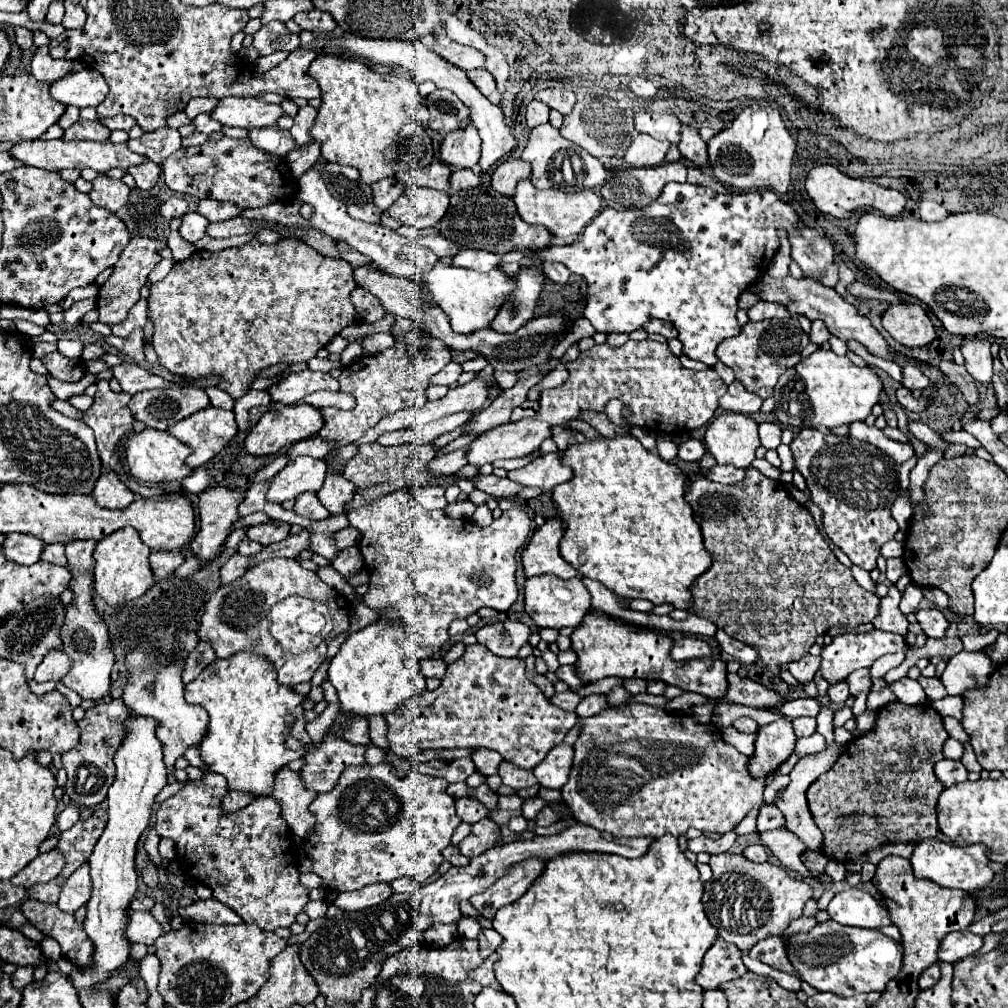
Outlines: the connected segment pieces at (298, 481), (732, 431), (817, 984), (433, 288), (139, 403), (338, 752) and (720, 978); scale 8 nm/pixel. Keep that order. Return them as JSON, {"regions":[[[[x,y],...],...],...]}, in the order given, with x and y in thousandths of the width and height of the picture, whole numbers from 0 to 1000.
{"regions":[[[[296,453],[272,471],[270,481],[264,489],[266,497],[280,499],[294,495],[300,489],[315,489],[323,473],[323,457],[310,453]]],[[[716,410],[700,426],[700,445],[714,461],[740,465],[752,443],[752,420],[742,412]]],[[[829,914],[812,916],[802,926],[790,926],[780,932],[782,951],[786,953],[790,967],[812,983],[821,983],[833,989],[845,989],[851,985],[879,981],[879,975],[893,965],[895,938],[879,930],[869,922],[839,920]]],[[[435,259],[429,265],[429,269],[421,271],[421,275],[417,275],[415,279],[425,287],[429,299],[435,305],[438,305],[440,311],[446,314],[448,326],[452,330],[468,330],[472,326],[486,324],[496,303],[502,299],[504,291],[510,289],[510,279],[504,273],[500,273],[496,267],[476,271],[476,269],[442,263],[438,259]]],[[[196,384],[145,386],[135,390],[129,398],[133,416],[159,428],[165,428],[165,424],[188,414],[198,406],[204,406],[206,402],[208,396],[204,388]]],[[[323,729],[321,737],[317,741],[310,739],[302,753],[304,759],[298,765],[302,779],[313,787],[323,787],[331,783],[343,761],[363,757],[363,741]]],[[[710,932],[710,936],[702,941],[696,961],[690,969],[690,975],[696,981],[710,981],[714,979],[718,973],[736,969],[742,961],[736,955],[736,943],[726,938],[720,936],[718,932]]]]}

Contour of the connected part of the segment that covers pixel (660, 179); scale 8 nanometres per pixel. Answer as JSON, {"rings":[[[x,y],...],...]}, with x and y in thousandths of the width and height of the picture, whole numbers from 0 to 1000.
{"rings":[[[675,160],[651,166],[615,168],[597,186],[597,195],[609,207],[637,207],[651,197],[665,180],[681,180],[681,164]]]}

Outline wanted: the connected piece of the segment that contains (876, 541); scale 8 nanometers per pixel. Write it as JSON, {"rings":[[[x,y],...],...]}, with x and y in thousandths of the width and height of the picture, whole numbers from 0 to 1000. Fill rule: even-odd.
{"rings":[[[796,426],[784,439],[784,445],[790,455],[790,465],[802,479],[806,497],[817,507],[815,517],[821,533],[847,561],[859,566],[869,564],[873,543],[891,527],[891,519],[883,511],[883,503],[893,487],[889,459],[867,441],[813,426]]]}

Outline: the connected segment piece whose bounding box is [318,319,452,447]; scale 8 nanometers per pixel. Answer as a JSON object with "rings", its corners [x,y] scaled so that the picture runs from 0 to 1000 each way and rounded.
{"rings":[[[393,316],[389,322],[389,334],[393,342],[375,350],[375,352],[359,352],[349,362],[343,362],[337,372],[337,388],[353,394],[353,404],[349,408],[335,406],[319,406],[321,424],[315,434],[321,438],[333,438],[335,443],[355,438],[369,422],[373,422],[385,410],[393,410],[403,404],[421,404],[423,386],[429,372],[438,368],[446,360],[446,346],[431,334],[425,334],[425,350],[421,354],[405,354],[405,346],[401,346],[401,330],[409,330],[409,326],[417,326],[405,316]]]}

